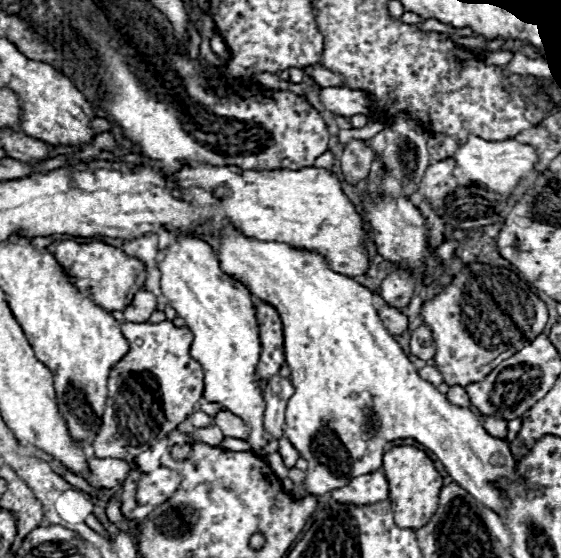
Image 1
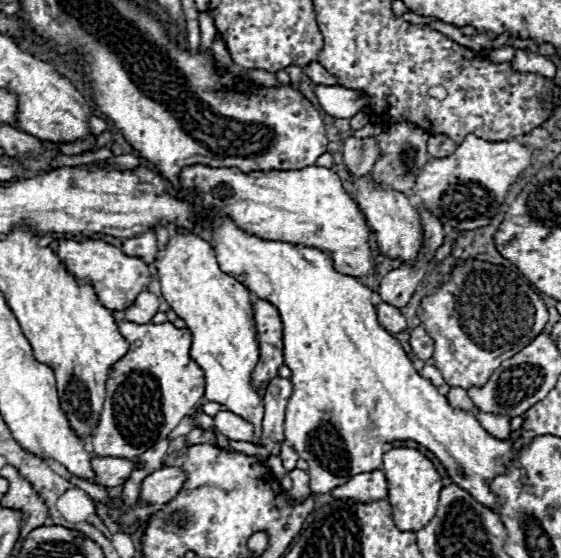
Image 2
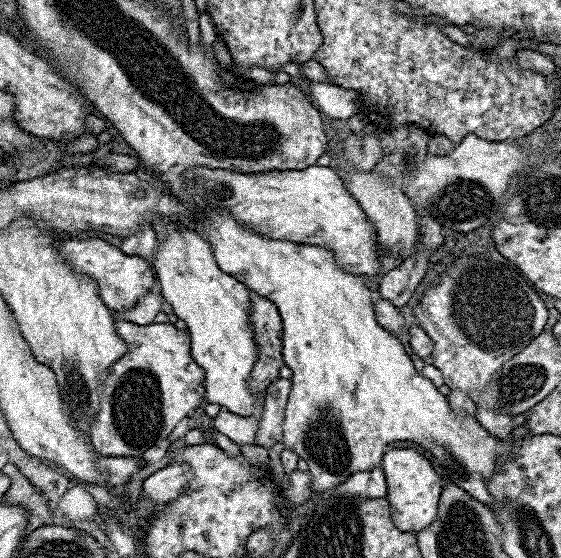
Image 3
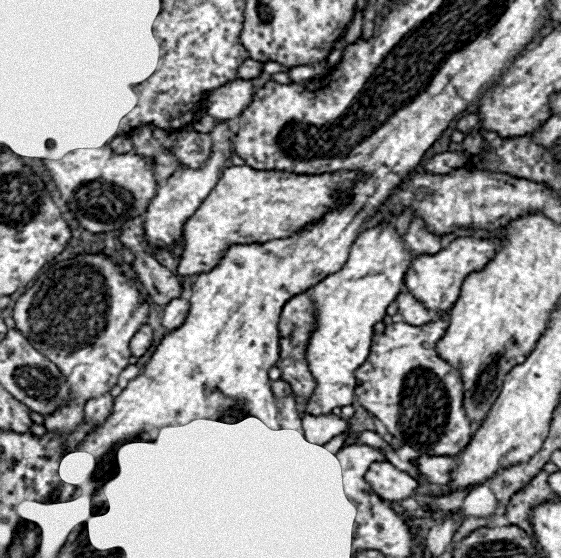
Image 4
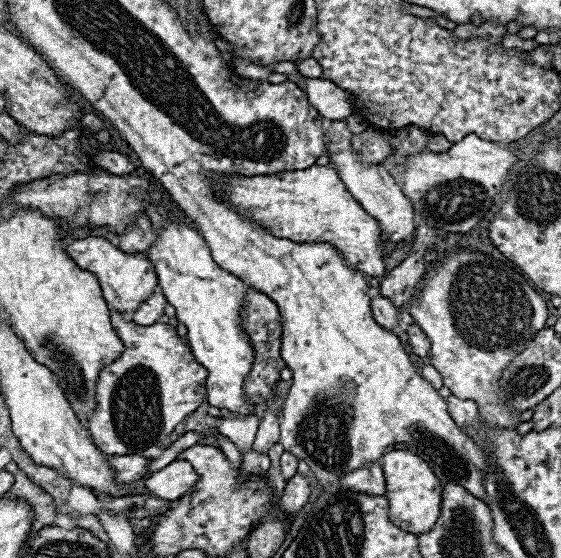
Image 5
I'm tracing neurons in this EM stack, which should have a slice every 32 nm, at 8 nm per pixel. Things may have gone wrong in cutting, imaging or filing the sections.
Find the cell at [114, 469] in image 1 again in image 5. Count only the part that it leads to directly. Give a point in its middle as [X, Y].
[131, 468]

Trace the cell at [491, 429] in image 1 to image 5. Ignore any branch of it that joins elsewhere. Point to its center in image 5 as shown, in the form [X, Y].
[479, 314]

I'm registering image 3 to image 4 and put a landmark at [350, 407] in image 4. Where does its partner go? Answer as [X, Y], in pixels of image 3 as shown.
[210, 407]

